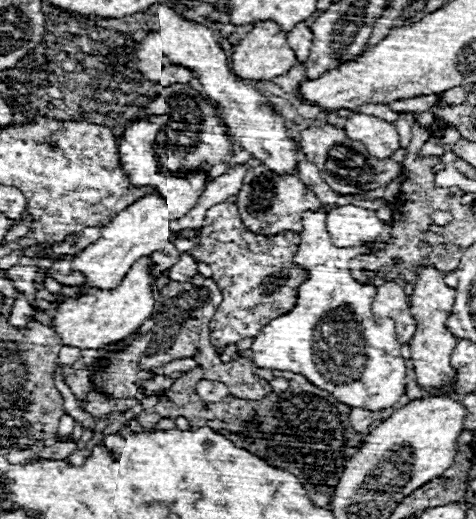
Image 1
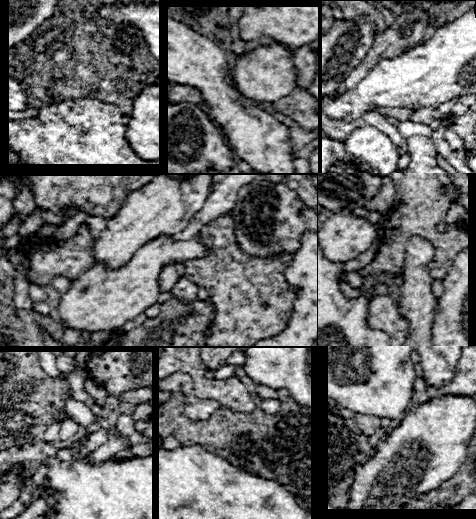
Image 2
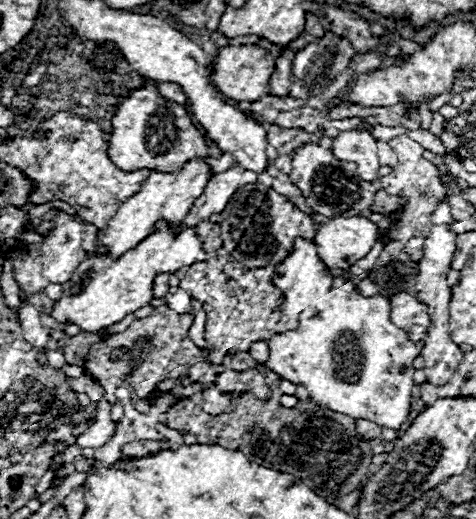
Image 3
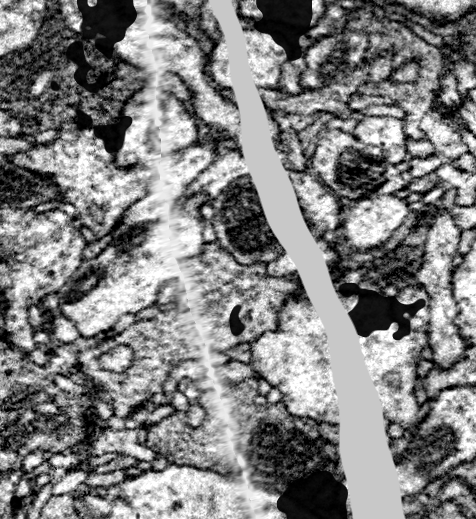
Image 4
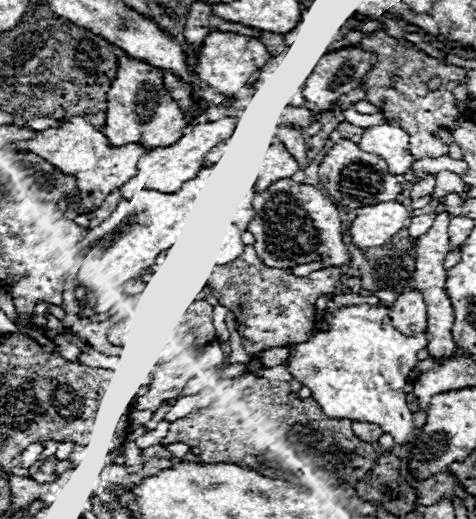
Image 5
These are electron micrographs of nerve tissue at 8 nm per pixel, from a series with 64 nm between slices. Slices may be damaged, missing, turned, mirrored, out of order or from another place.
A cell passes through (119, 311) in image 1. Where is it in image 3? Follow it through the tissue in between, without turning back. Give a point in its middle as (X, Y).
(103, 291)

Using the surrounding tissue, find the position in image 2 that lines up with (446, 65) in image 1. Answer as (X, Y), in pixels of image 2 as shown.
(448, 80)

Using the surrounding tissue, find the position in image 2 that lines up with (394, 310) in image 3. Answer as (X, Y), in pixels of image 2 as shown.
(374, 314)

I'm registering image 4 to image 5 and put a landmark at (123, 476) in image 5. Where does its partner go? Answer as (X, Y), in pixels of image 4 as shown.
(99, 487)

